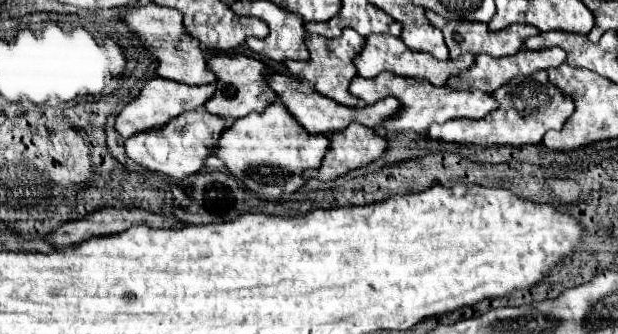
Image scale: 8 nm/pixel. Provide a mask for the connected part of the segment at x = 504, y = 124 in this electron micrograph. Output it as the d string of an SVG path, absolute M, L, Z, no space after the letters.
M536 71L530 77L514 77L510 83L494 91L496 101L500 103L498 109L490 111L482 119L452 119L442 125L434 123L434 127L428 129L430 137L436 141L448 141L448 143L460 143L460 145L472 145L472 147L492 147L492 145L540 145L546 131L556 129L560 131L566 119L574 113L574 101L564 95L558 87L554 87L548 81L546 71Z

